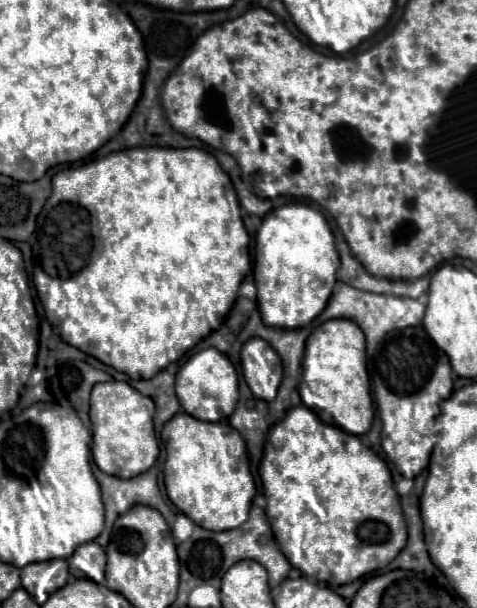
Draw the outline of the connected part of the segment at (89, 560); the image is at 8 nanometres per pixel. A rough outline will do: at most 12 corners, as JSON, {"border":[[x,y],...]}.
{"border":[[90,541],[68,559],[74,577],[104,585],[106,553]]}

